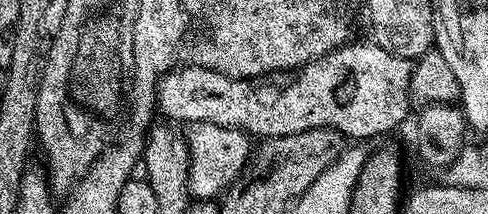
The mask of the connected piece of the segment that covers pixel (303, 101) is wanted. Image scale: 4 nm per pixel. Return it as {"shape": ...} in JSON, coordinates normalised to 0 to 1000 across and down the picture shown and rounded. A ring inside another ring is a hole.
{"shape":[[[715,196],[686,243],[672,243],[648,280],[594,336],[551,336],[547,355],[494,364],[447,346],[439,327],[371,308],[328,360],[320,397],[320,495],[326,537],[352,561],[377,561],[379,584],[398,570],[430,570],[439,589],[486,598],[510,640],[555,645],[625,617],[637,598],[686,598],[715,659],[754,664],[760,636],[787,636],[803,617],[836,542],[836,407],[846,285],[828,262],[799,252],[766,196],[730,206]]]}

